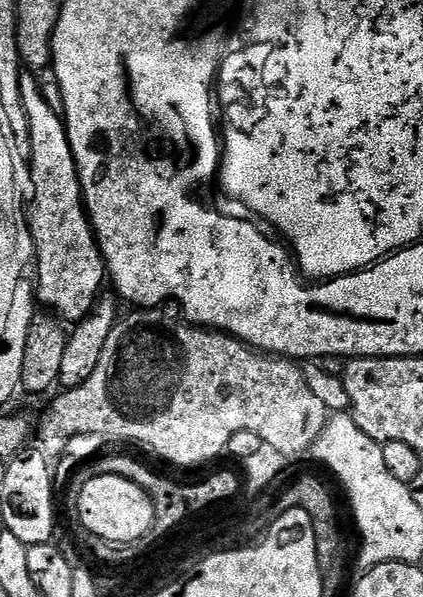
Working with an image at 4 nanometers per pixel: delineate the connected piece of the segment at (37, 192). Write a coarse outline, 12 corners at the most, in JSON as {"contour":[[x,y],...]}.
{"contour":[[20,75],[41,307],[80,322],[106,263],[59,109]]}

